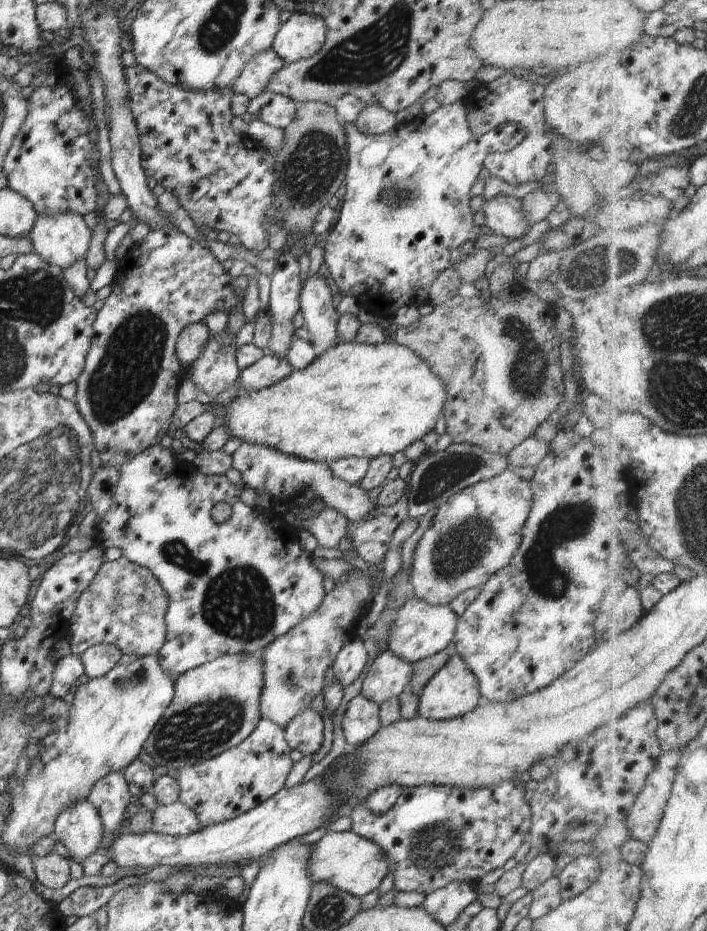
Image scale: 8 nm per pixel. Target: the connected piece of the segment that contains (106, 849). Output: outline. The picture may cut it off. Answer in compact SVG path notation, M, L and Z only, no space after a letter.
M118 772L101 778L87 796L99 812L103 824L103 837L102 845L83 867L85 875L99 874L102 866L111 860L109 855L113 841L127 826L131 795L123 772Z

